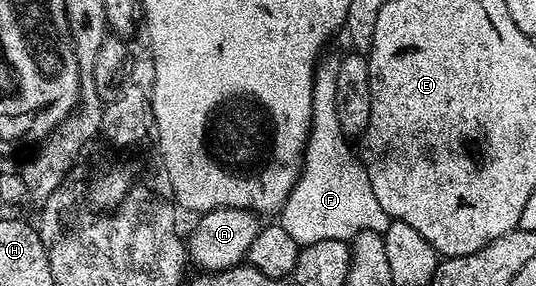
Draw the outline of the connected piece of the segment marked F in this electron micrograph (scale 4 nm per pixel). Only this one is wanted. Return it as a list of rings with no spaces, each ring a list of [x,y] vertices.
[[[328,54],[313,69],[313,115],[309,124],[309,139],[305,141],[301,174],[279,211],[279,225],[301,248],[319,240],[348,243],[364,230],[384,235],[391,221],[389,214],[383,212],[375,191],[371,189],[365,165],[361,163],[354,147],[353,150],[349,147],[350,139],[339,128],[335,83],[339,77],[341,58]]]

